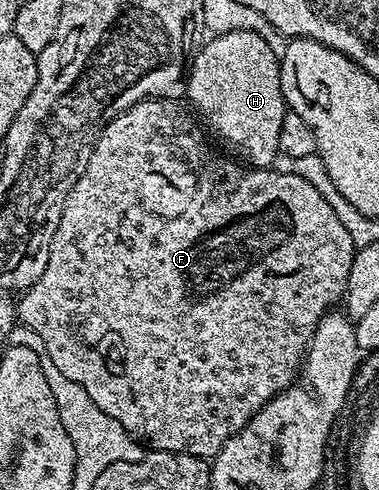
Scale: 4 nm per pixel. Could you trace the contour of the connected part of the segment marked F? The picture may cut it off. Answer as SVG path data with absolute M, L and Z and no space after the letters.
M149 97L147 101L134 103L129 109L119 113L100 132L94 151L90 155L90 163L86 163L86 171L82 171L78 183L74 183L70 195L64 201L62 215L58 219L58 227L54 231L54 239L50 243L50 259L46 259L46 271L42 271L38 280L30 288L19 294L16 301L16 316L19 324L25 325L27 329L33 329L38 335L38 339L42 339L44 344L43 356L52 361L54 367L58 367L58 371L62 371L62 375L66 375L66 379L74 379L74 383L78 383L82 387L82 391L86 391L86 395L90 395L90 399L94 399L94 403L98 403L98 407L102 407L102 411L106 411L106 415L110 415L110 419L122 423L124 430L132 434L135 440L143 443L152 451L185 453L186 455L212 459L235 433L242 431L242 427L246 427L246 423L250 423L250 419L254 419L254 415L258 415L258 411L262 411L262 407L267 401L277 397L282 390L289 389L292 382L300 376L300 366L304 363L304 355L308 351L308 345L312 342L312 336L318 327L318 323L335 306L332 304L335 301L337 304L343 298L346 279L350 279L350 265L357 248L351 242L350 232L346 231L341 220L335 215L334 208L330 207L326 199L318 193L317 188L311 186L310 182L298 175L280 175L278 171L271 167L249 167L239 160L236 160L236 162L231 161L228 157L223 157L204 138L205 130L198 124L197 118L187 108L184 110L178 102L179 100L176 99Z

